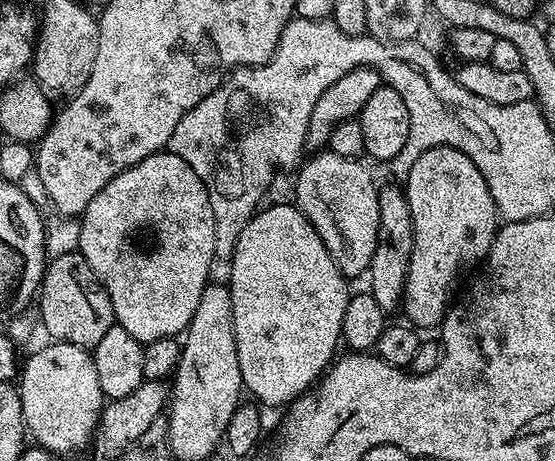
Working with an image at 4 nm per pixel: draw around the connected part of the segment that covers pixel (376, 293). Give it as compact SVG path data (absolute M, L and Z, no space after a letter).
M383 184L378 190L380 231L376 239L376 251L372 254L372 263L368 270L368 278L370 277L368 291L374 296L376 303L380 303L382 309L393 311L402 304L402 289L406 286L408 263L412 259L414 246L414 224L405 192L397 184L389 184Z

